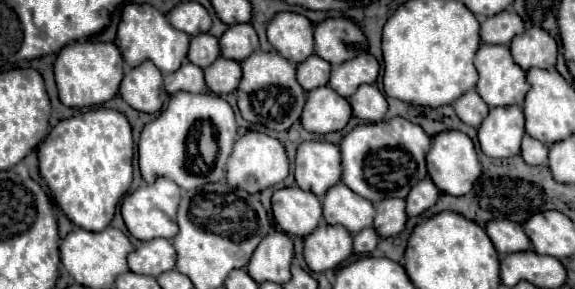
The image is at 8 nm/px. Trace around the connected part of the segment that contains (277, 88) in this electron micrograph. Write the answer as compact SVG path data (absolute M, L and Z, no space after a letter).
M257 51L241 63L241 69L243 69L243 79L237 87L237 105L241 117L249 123L265 125L271 131L289 129L301 117L307 97L307 93L295 79L295 67L279 53Z

